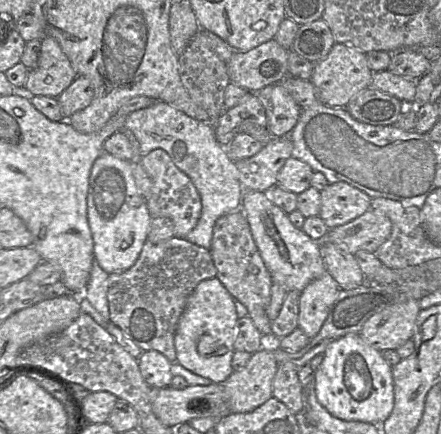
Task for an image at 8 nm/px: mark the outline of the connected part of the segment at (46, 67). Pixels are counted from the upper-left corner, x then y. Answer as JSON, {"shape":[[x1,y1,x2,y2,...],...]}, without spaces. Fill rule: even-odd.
{"shape":[[44,36,38,61,29,70,24,89,16,91,26,91,29,96,57,98,77,76,58,42,50,36]]}

